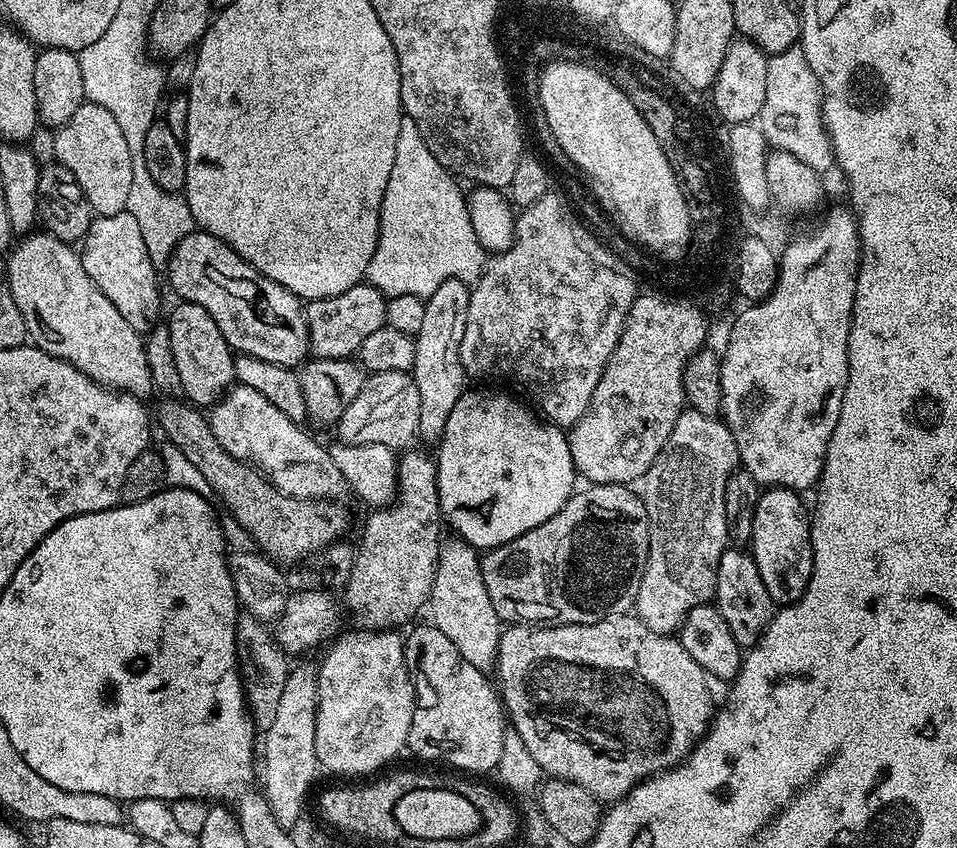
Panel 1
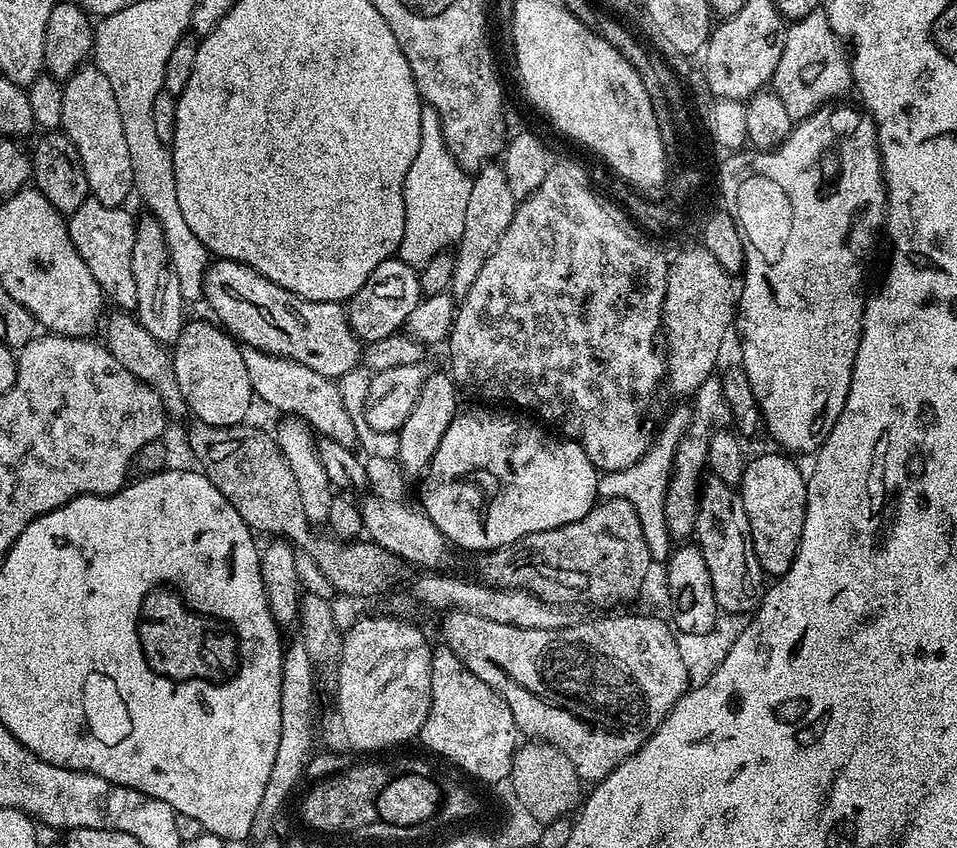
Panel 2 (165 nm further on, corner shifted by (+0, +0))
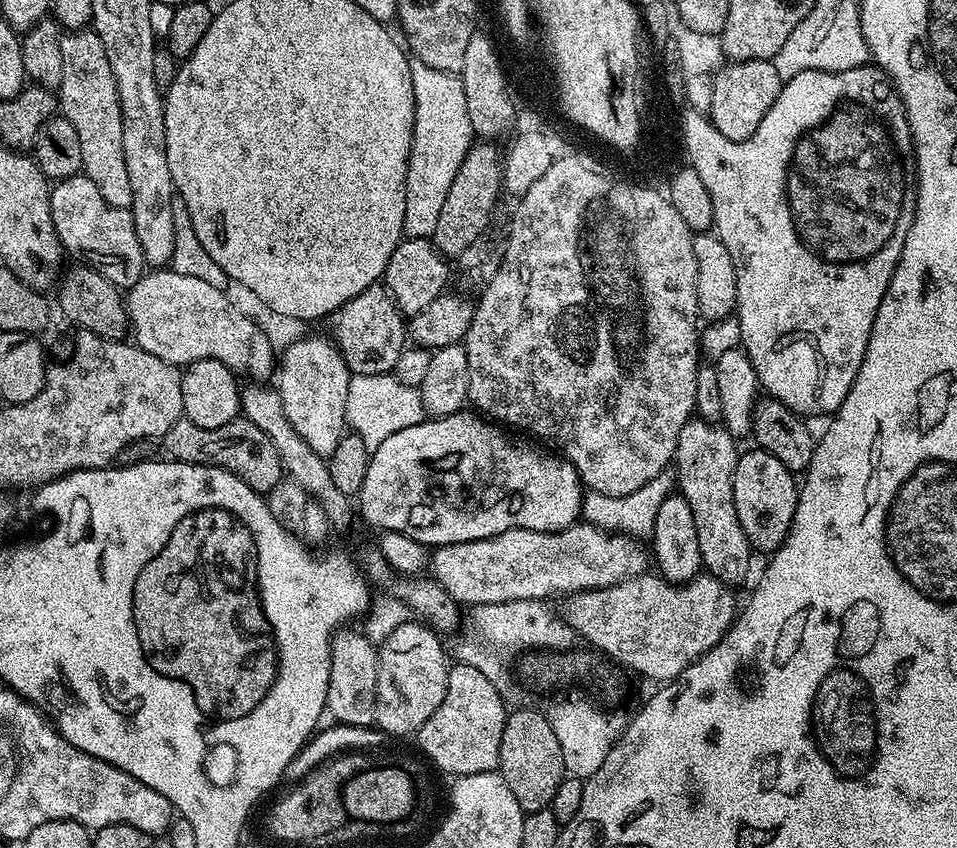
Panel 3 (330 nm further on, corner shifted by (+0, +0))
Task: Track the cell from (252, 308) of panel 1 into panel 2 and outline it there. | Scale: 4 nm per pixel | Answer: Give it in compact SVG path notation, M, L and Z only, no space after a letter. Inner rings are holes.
M221 259L209 263L208 272L204 276L203 299L208 300L212 307L211 315L219 321L224 331L235 337L245 348L257 348L269 356L302 362L302 366L310 366L310 370L318 370L318 374L333 378L344 376L361 363L362 342L348 325L348 313L343 303L307 300L270 282L270 278L258 274L250 266Z

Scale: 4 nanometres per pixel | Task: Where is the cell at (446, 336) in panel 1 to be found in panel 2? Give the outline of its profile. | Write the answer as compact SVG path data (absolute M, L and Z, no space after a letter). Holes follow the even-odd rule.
M499 163L484 164L472 176L470 199L466 206L466 226L462 230L462 238L454 246L456 261L450 289L453 297L464 297L470 290L470 286L474 286L474 278L478 278L482 266L486 266L486 258L490 258L498 242L502 242L502 234L506 234L506 226L510 226L510 218L514 218L517 203L514 194L510 194L506 174Z

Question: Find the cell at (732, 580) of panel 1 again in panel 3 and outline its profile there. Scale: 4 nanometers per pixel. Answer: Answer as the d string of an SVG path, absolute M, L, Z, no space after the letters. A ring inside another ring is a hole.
M699 418L690 419L686 426L682 426L674 457L674 480L679 495L690 502L690 514L694 514L701 565L707 575L718 578L723 584L736 586L752 564L754 549L742 530L742 522L738 522L738 510L734 510L732 475L736 469L738 447L731 434L720 426Z

